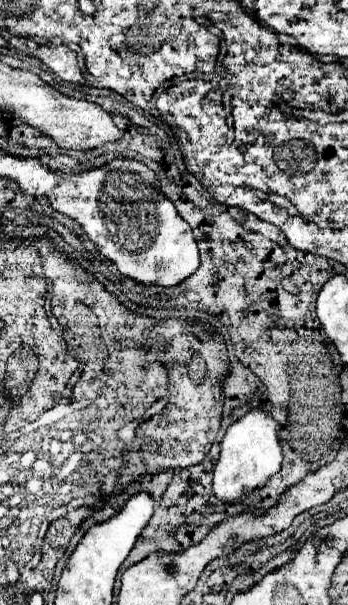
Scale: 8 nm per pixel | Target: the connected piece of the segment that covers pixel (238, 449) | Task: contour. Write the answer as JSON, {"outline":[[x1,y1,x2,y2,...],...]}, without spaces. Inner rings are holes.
{"outline":[[251,408,245,416,233,422,221,442,221,454,213,472,213,494,223,502,235,502,239,496,263,486,279,472,283,462,283,448,279,438,279,422,263,408]]}

